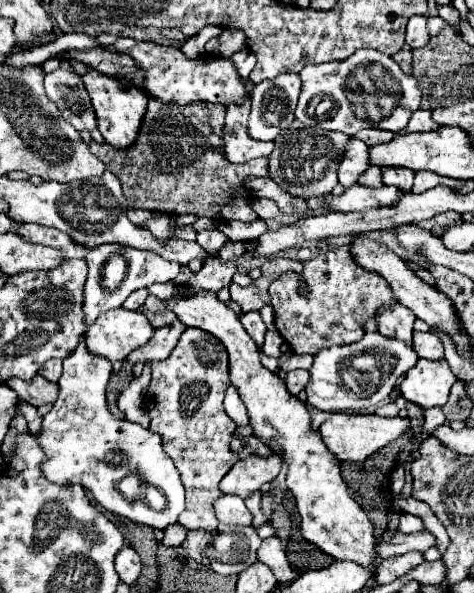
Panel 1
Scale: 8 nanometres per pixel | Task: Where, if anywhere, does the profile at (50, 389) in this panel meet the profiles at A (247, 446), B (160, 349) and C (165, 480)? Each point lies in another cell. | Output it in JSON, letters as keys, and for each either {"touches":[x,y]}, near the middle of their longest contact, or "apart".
{"A":"apart","B":"apart","C":{"touches":[57,393]}}

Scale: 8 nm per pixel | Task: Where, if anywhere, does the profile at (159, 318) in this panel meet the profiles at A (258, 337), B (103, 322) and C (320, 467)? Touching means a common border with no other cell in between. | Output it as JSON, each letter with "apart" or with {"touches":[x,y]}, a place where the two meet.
{"A":"apart","B":{"touches":[148,319]},"C":{"touches":[169,309]}}

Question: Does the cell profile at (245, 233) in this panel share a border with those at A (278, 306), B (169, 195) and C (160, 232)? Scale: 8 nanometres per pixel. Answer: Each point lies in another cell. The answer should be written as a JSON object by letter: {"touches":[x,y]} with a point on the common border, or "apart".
{"A":"apart","B":{"touches":[236,219]},"C":"apart"}

